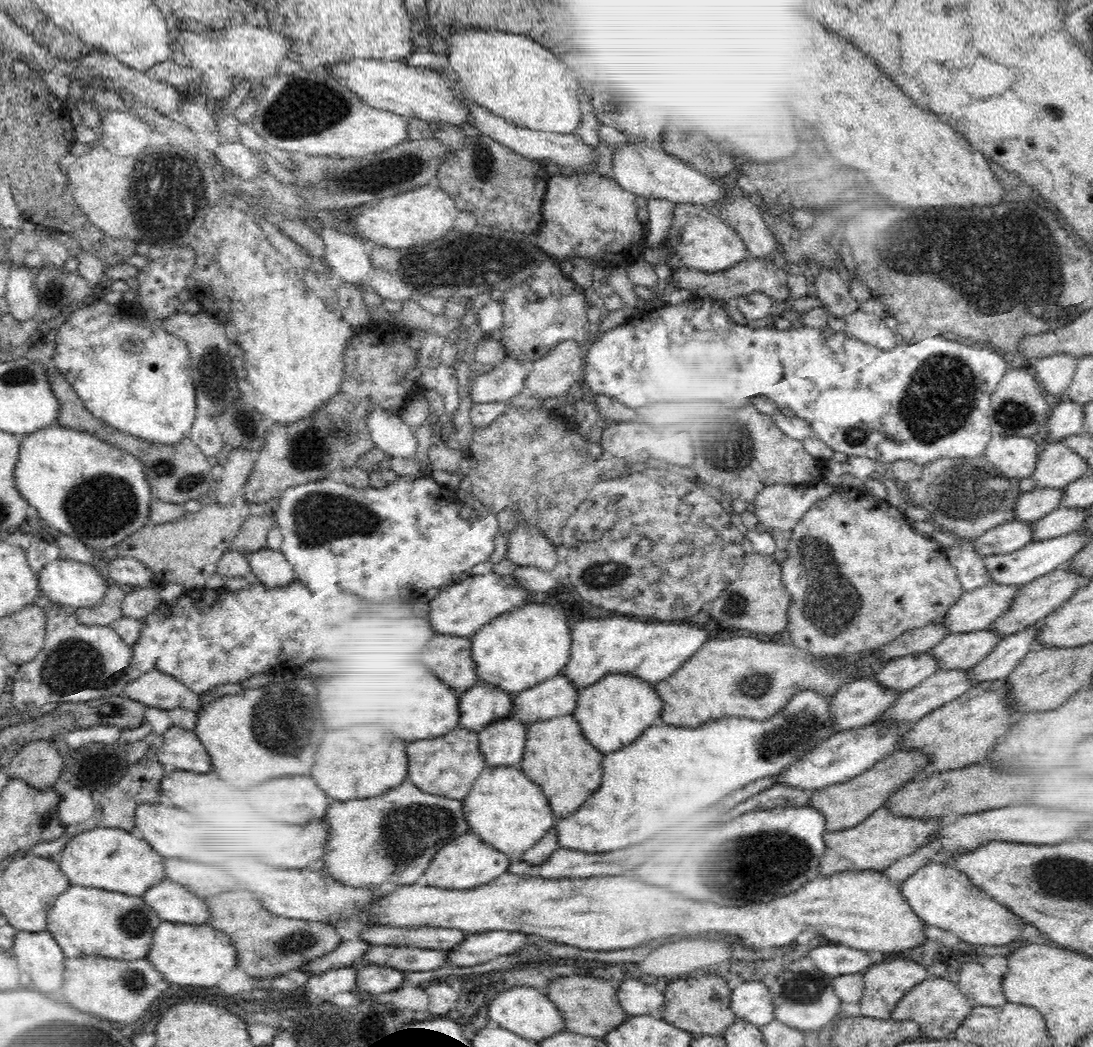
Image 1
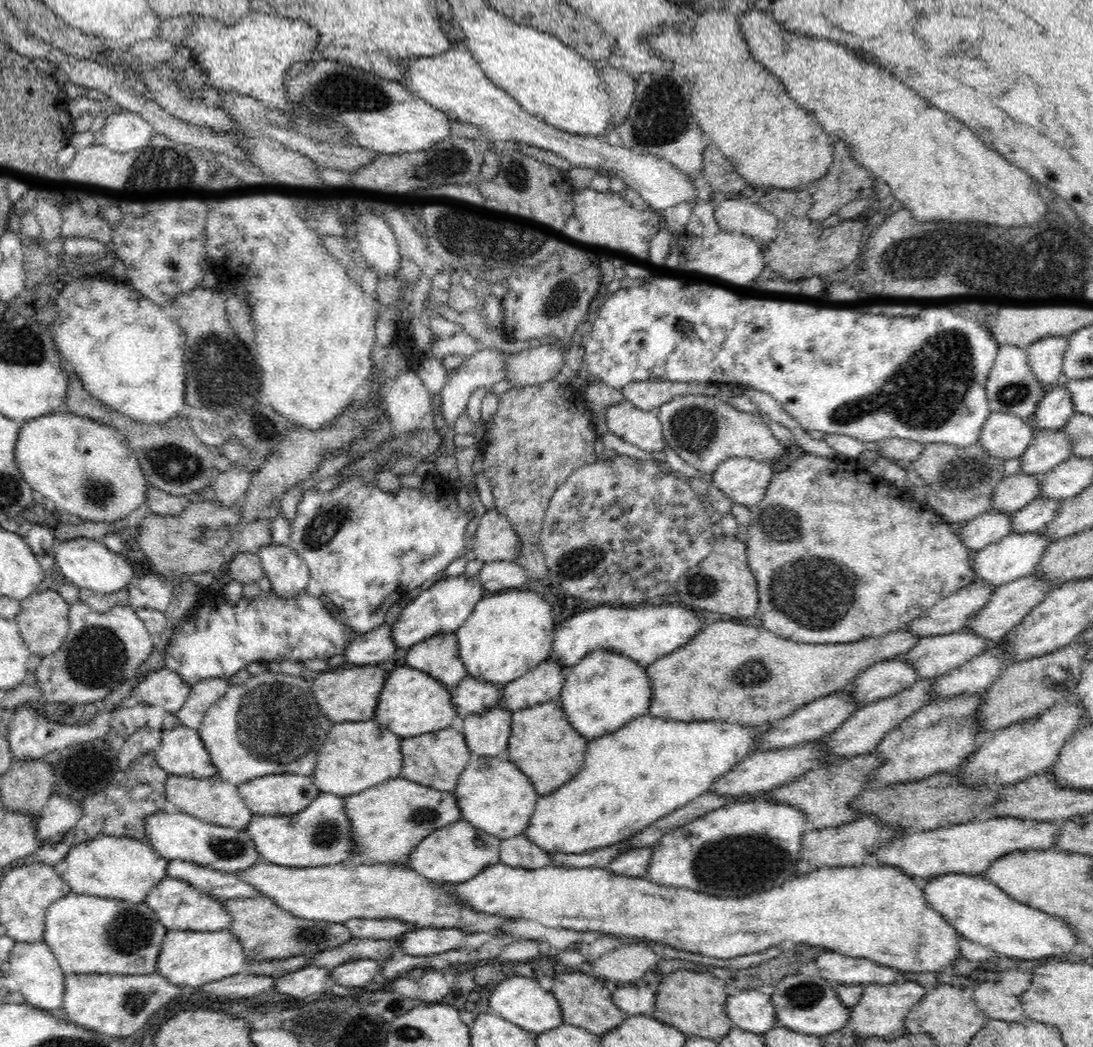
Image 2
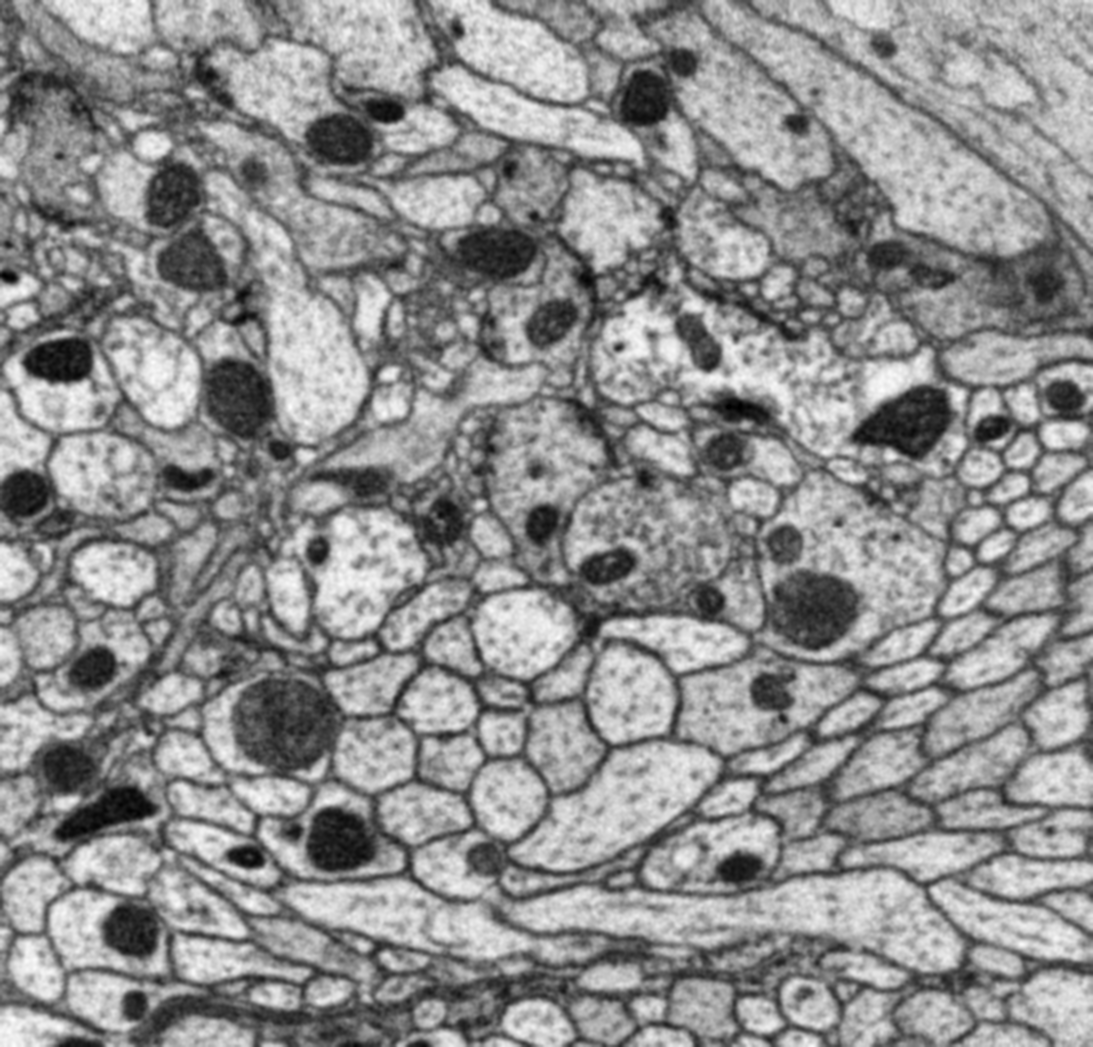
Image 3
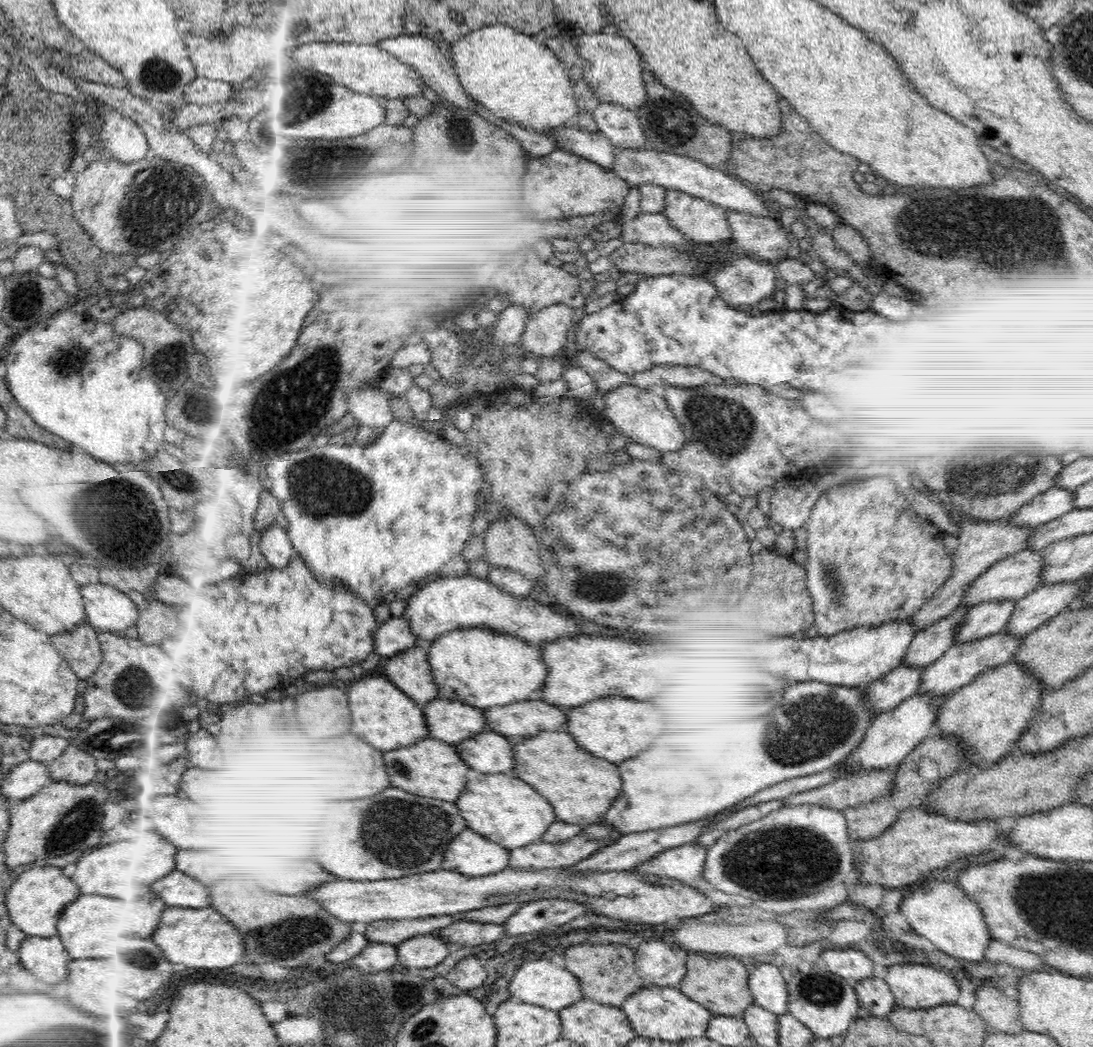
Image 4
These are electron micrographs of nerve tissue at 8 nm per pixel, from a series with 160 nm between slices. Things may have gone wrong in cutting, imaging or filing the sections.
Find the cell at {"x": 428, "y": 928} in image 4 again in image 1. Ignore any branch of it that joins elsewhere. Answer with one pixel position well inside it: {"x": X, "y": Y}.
{"x": 350, "y": 953}

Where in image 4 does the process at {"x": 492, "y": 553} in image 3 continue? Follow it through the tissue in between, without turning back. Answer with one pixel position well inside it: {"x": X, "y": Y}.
{"x": 510, "y": 543}

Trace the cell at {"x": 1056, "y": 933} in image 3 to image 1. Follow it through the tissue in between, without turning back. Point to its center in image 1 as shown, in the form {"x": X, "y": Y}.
{"x": 948, "y": 899}

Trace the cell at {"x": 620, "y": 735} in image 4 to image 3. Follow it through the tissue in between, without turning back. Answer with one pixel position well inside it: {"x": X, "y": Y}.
{"x": 631, "y": 696}

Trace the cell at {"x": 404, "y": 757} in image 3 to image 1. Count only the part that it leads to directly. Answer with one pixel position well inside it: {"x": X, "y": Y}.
{"x": 359, "y": 762}

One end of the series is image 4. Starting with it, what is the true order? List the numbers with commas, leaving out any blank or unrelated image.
4, 1, 2, 3

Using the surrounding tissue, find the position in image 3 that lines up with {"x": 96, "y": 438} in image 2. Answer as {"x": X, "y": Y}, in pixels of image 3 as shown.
{"x": 119, "y": 449}

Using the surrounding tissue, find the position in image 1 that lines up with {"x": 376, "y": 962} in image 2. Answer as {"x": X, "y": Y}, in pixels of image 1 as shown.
{"x": 384, "y": 975}

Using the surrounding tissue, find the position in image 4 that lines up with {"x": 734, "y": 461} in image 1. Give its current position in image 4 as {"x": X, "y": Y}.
{"x": 738, "y": 448}

